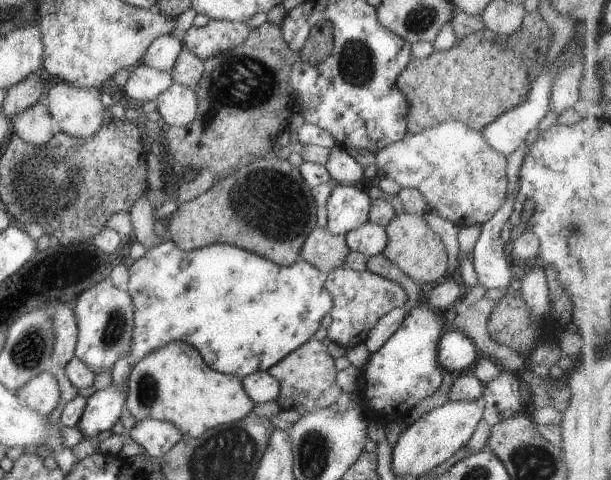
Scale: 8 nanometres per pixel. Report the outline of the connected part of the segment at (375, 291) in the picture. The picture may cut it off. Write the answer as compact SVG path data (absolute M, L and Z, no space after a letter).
M345 265L335 267L325 274L325 289L331 293L331 322L326 328L326 337L331 343L345 350L363 344L373 325L392 309L406 303L406 293L399 283L393 283L370 271L356 271Z

